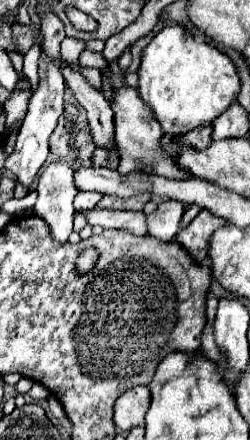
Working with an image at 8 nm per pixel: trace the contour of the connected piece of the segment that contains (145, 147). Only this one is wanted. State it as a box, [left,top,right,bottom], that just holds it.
[111,86,191,180]

